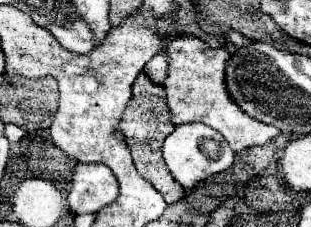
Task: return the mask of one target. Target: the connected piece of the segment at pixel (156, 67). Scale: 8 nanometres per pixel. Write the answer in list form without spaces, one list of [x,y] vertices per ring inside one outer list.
[[[157,53],[143,69],[151,81],[155,83],[163,83],[165,81],[165,75],[167,75],[167,59],[163,53]]]

